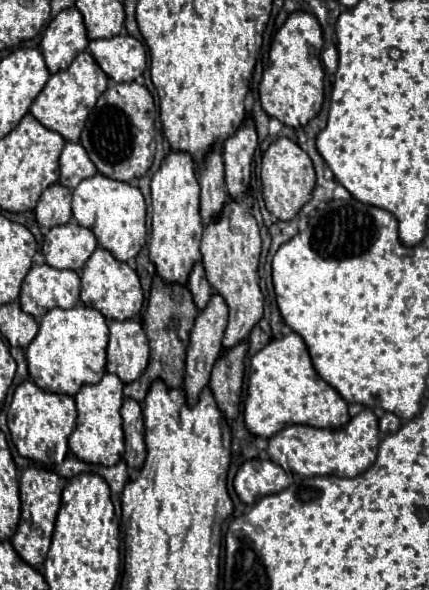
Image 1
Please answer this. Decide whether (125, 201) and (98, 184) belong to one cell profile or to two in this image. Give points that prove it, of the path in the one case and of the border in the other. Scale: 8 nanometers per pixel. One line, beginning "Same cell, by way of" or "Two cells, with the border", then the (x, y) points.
Same cell, by way of (109, 196)

